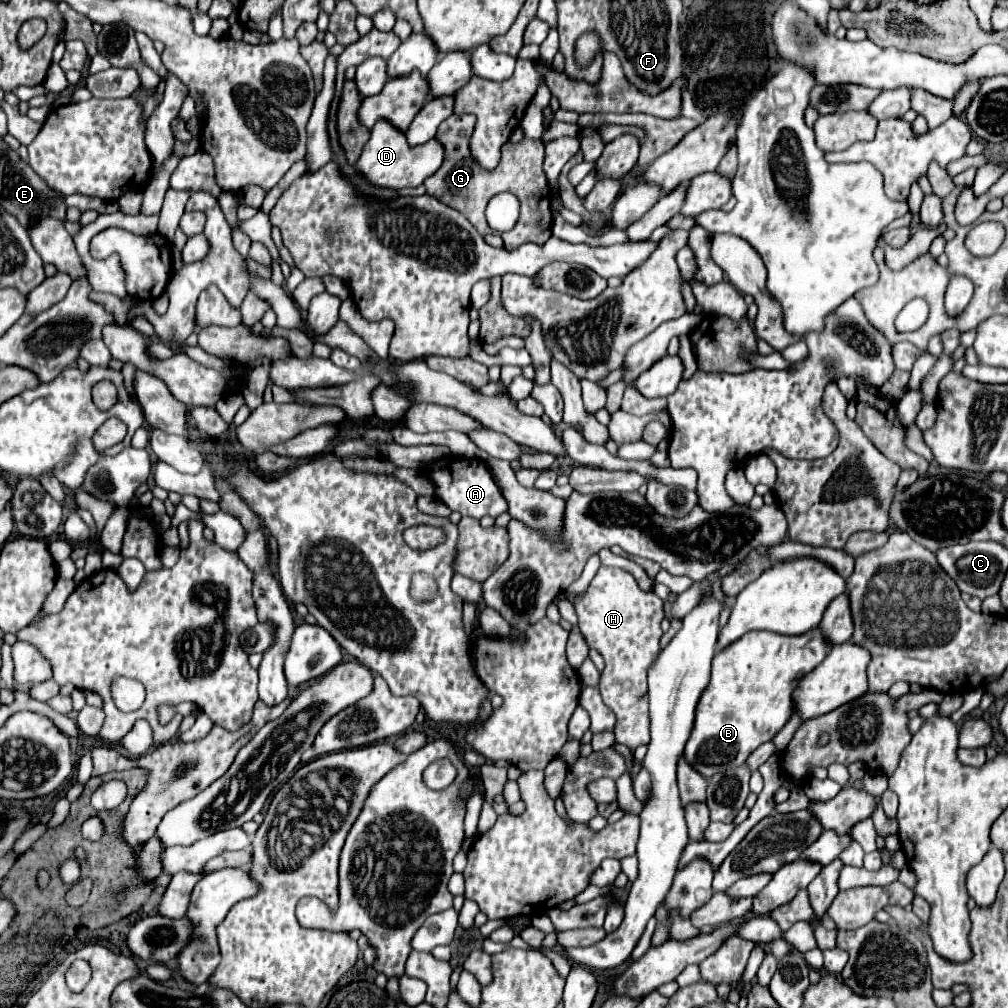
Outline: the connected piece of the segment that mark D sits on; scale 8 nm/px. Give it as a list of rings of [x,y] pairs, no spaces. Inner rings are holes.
[[[382,119],[372,127],[370,141],[366,143],[356,167],[360,173],[368,177],[370,183],[378,187],[390,187],[390,189],[404,189],[404,187],[418,187],[426,177],[430,177],[438,167],[442,165],[444,147],[438,139],[430,139],[424,145],[412,147],[404,135],[404,131],[398,131],[392,127],[390,121]]]

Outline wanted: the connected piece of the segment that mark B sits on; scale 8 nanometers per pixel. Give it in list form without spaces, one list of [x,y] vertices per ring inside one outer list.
[[[814,627],[814,631],[802,635],[774,635],[770,631],[750,631],[736,643],[730,643],[730,647],[720,649],[712,661],[710,683],[704,689],[696,707],[694,729],[684,749],[686,761],[690,761],[690,765],[706,779],[710,779],[710,775],[714,773],[722,773],[724,763],[732,769],[744,765],[748,755],[762,743],[770,741],[794,715],[794,689],[806,673],[810,673],[824,661],[830,647],[832,645],[826,641],[826,635],[822,635],[822,629]]]

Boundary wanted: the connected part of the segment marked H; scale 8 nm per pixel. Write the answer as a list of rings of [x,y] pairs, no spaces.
[[[600,567],[588,589],[576,597],[566,599],[574,605],[578,627],[588,643],[604,657],[604,671],[600,679],[600,695],[616,715],[616,743],[630,749],[650,743],[650,717],[648,712],[648,669],[660,653],[660,623],[664,615],[664,601],[654,593],[642,591],[636,579],[616,567]]]

